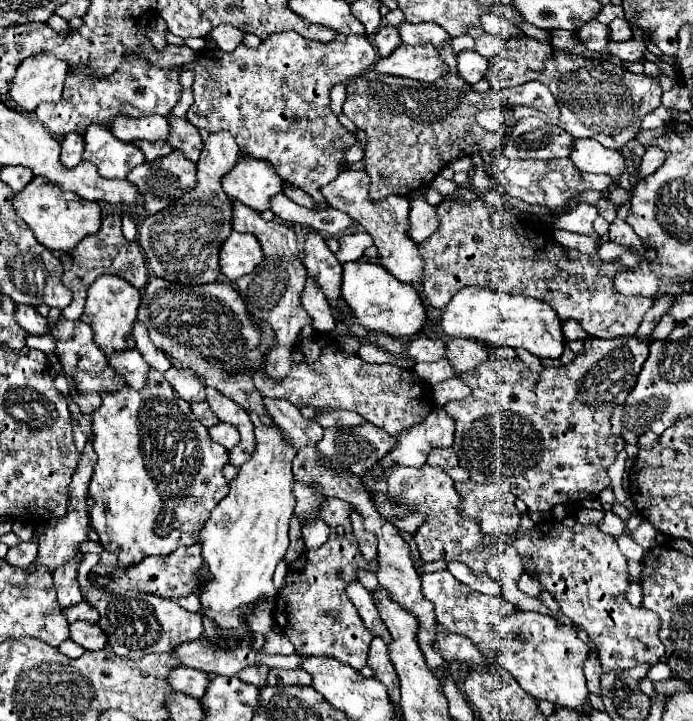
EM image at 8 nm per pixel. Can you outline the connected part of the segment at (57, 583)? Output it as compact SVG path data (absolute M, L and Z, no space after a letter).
M76 553L68 563L60 565L52 577L54 577L54 587L56 587L56 593L58 593L58 603L60 607L72 607L76 603L80 603L84 597L80 593L80 587L78 587L78 577L76 577L76 571L78 571L78 565L80 561L84 559L84 553Z

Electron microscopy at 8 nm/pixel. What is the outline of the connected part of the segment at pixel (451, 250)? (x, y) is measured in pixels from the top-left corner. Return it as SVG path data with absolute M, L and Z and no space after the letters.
M480 197L466 205L442 201L436 207L436 211L440 215L438 231L434 235L430 235L424 243L418 245L420 255L424 259L422 291L432 307L444 309L450 303L450 299L454 297L454 293L458 293L464 287L476 285L476 287L484 287L484 289L494 289L494 291L512 293L512 295L526 295L526 297L546 301L558 313L558 317L562 321L568 321L568 319L578 321L590 337L616 337L616 335L634 335L642 323L646 309L650 309L654 303L654 299L650 299L650 297L620 295L612 283L614 275L600 273L602 265L608 265L608 263L618 265L618 259L602 261L598 253L588 255L588 253L578 253L574 249L566 249L552 237L552 227L546 223L542 227L542 221L538 221L538 219L530 219L530 217L522 219L522 217L512 215L514 223L496 225L490 219L490 213L498 211L498 209Z

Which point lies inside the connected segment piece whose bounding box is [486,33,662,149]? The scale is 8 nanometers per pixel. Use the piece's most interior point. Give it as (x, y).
(596, 101)

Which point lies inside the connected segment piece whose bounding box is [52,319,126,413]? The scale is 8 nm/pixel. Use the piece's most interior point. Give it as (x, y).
(89, 374)

